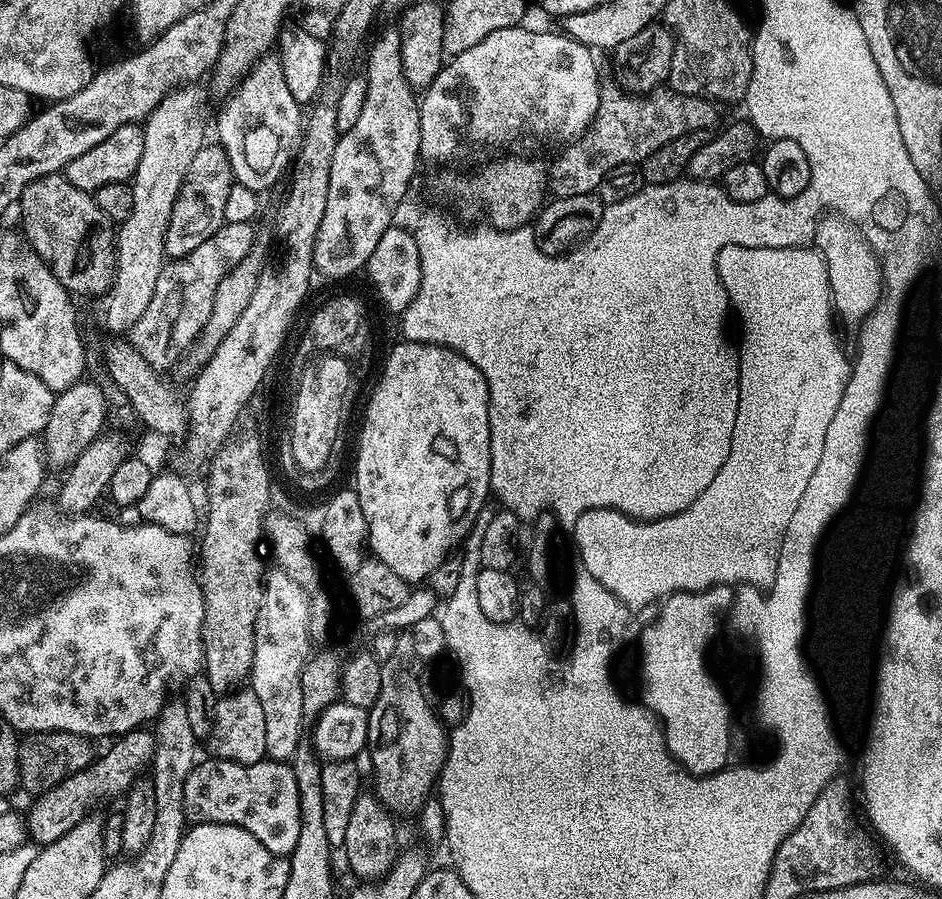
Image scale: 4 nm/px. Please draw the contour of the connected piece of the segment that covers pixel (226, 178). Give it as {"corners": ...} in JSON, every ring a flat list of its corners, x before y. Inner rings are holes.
{"corners":[[214,142,201,147,194,156,193,162,190,162,179,196,175,200,174,210,171,211,171,220,164,239,167,257,180,259,190,255,207,237,212,236,221,228,224,224,227,195,233,183,230,162,226,158,224,148]]}

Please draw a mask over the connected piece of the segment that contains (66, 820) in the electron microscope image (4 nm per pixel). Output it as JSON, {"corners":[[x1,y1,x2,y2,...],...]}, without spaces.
{"corners":[[133,730,124,733,115,741,116,744,104,757,100,756,93,760,88,768,62,781,56,788,50,789,47,798,41,799,40,805,36,808,36,813,32,816,32,824,36,827,36,836,40,839,41,845,50,844,53,840,59,838,63,832,69,830,82,819,89,815,88,807,91,806,92,800,100,796,123,797,128,789,141,779,140,772,149,767,152,762,152,756,156,753,156,738,151,731]]}

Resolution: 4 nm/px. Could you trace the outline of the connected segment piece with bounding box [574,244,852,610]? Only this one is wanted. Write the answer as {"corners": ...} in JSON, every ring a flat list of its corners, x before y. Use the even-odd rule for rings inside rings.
{"corners":[[730,246,723,247,718,252,716,269,719,278,725,287,728,297,736,299,736,290,752,290,752,298,774,298,774,300,760,300,760,308,768,308,768,312,752,312,752,320,748,316,738,316,739,327,744,330,744,348,740,352,742,364,742,378,744,379,744,408,741,408,740,428,738,430,738,449,734,454,733,465,726,468,724,476,720,476,719,482,714,485,714,490,704,496,704,500,697,504,687,515,675,519,667,516,661,520,635,520,627,516,625,512,616,512,612,508,604,508,604,548,592,546,590,548,574,548,575,555,581,560,582,568,588,571,605,587,612,592,613,596,621,601,625,609,644,608,647,604,655,605,665,598,677,593,693,593,701,590,711,589,711,584,734,584,740,586,745,580,764,580,774,572,775,567,782,563,782,549,786,538,792,512,795,511,796,503,804,491,807,480,811,477,813,468,820,458,821,444,823,444,824,431,831,420,833,413,838,413,838,408,845,403,844,391,846,390,848,375,852,372,850,356,844,353,844,344,836,328,838,325,838,313,833,302,830,290,829,270,823,258,809,247,746,247],[694,520,704,520,708,528,691,528,682,531,682,526,690,526]]}

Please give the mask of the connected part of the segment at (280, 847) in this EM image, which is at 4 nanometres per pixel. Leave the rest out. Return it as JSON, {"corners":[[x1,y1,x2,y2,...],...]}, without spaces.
{"corners":[[269,758,257,764,211,759,197,763,184,783,185,817,192,824,233,824,254,834,275,856,291,857,300,833,298,782,291,763]]}

